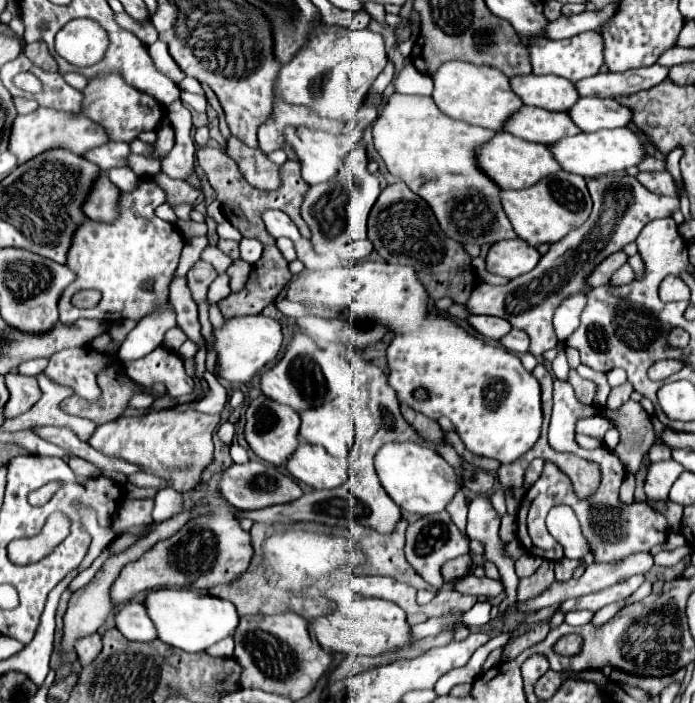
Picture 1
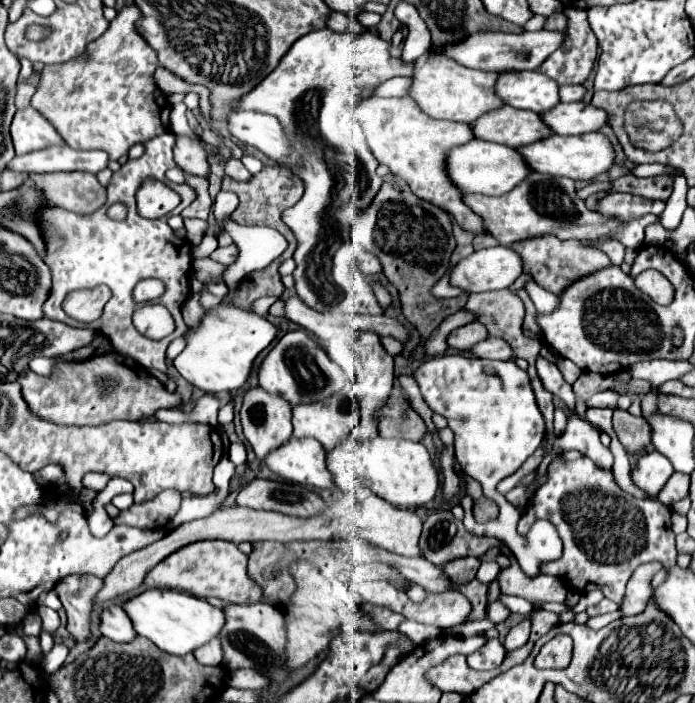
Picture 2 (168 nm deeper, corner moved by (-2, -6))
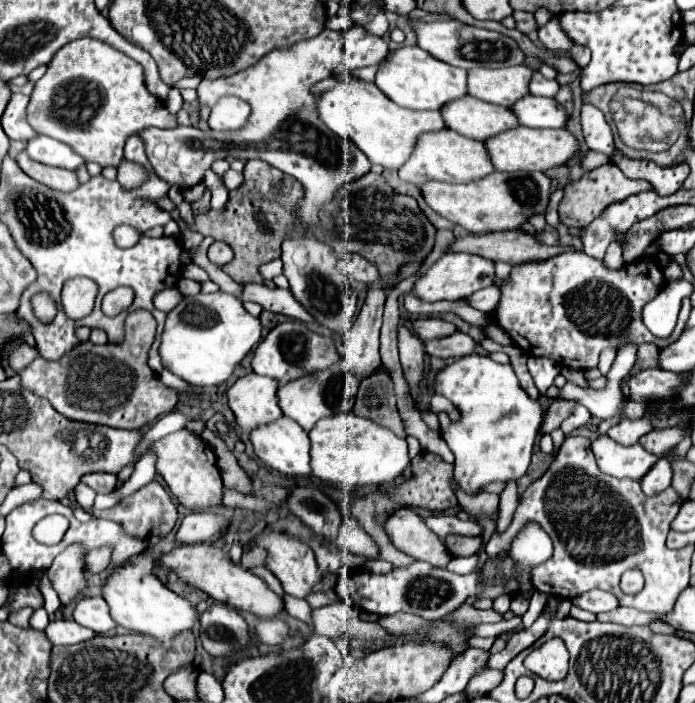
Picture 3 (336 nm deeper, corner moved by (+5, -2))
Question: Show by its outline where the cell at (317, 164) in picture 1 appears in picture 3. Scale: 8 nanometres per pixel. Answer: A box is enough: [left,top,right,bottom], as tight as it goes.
[210,97,250,131]

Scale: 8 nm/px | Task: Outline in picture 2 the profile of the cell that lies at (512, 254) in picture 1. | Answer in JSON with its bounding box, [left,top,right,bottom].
[451,247,523,293]

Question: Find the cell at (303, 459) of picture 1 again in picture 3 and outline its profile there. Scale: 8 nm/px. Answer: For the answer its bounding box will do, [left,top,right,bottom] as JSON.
[250,415,310,477]

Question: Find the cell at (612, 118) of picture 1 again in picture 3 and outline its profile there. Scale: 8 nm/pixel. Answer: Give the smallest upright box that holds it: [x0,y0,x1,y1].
[512,95,568,127]

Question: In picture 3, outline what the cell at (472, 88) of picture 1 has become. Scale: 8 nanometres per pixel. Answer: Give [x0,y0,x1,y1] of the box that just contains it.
[374,45,466,109]

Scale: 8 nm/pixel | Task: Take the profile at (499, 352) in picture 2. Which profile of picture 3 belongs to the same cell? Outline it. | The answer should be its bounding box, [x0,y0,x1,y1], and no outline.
[424,331,474,359]

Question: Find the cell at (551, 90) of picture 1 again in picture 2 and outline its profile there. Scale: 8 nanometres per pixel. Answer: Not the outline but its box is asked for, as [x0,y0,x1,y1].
[495,71,561,113]

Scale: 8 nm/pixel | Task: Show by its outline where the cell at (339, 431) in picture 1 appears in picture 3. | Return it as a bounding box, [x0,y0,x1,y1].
[278,361,360,431]

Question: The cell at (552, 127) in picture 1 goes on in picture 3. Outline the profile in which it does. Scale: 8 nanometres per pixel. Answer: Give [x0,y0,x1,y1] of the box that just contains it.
[440,95,518,141]

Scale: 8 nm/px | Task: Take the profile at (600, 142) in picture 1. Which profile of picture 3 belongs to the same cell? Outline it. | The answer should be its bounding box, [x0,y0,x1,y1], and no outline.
[484,127,578,171]

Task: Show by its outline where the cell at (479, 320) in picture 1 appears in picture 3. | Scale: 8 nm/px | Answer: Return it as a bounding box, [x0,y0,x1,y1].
[412,317,456,339]

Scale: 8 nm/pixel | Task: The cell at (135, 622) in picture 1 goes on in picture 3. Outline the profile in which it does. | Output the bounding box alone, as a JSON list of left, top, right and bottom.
[72,597,118,635]

